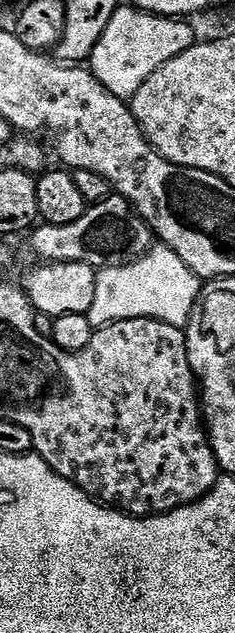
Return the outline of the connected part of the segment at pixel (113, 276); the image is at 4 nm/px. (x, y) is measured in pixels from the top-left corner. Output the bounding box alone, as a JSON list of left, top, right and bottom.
[88,247,200,327]

